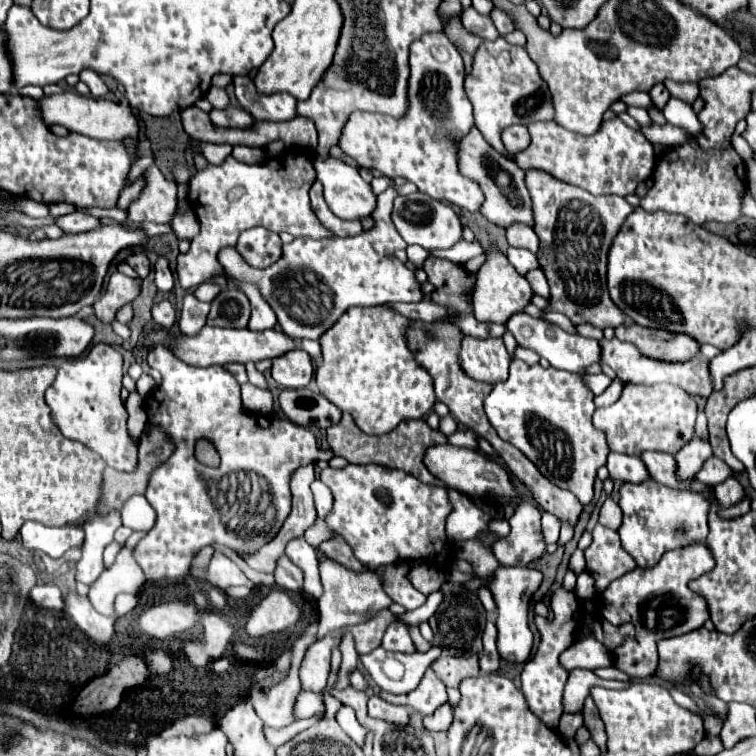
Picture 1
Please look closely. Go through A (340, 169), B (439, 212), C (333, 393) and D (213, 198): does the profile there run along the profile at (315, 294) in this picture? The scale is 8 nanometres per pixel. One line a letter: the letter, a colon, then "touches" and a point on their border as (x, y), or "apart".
A: touches (376, 206)
B: touches (394, 223)
C: touches (347, 310)
D: touches (314, 238)

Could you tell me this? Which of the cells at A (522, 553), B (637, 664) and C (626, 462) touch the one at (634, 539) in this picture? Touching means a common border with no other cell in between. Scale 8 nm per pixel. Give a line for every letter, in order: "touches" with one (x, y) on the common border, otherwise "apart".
A: apart
B: touches (666, 553)
C: touches (637, 482)

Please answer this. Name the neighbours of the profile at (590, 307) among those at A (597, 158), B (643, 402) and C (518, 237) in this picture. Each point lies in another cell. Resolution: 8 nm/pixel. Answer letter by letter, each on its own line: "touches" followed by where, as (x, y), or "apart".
A: touches (574, 185)
B: apart
C: touches (537, 238)

